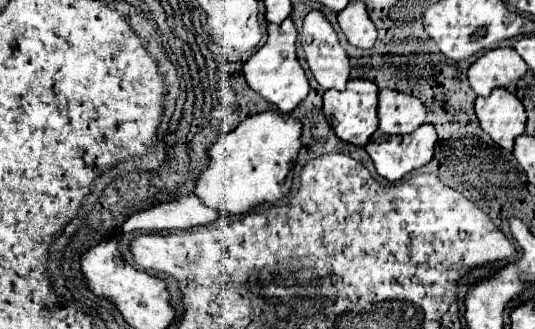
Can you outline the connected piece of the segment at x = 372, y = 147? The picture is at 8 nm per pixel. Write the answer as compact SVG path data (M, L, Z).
M425 123L419 129L415 129L409 135L385 135L381 131L375 131L369 139L369 143L365 145L365 151L369 153L369 157L375 163L377 173L387 179L387 181L399 181L403 175L427 165L433 157L433 147L437 141L437 133L433 129L433 125Z

